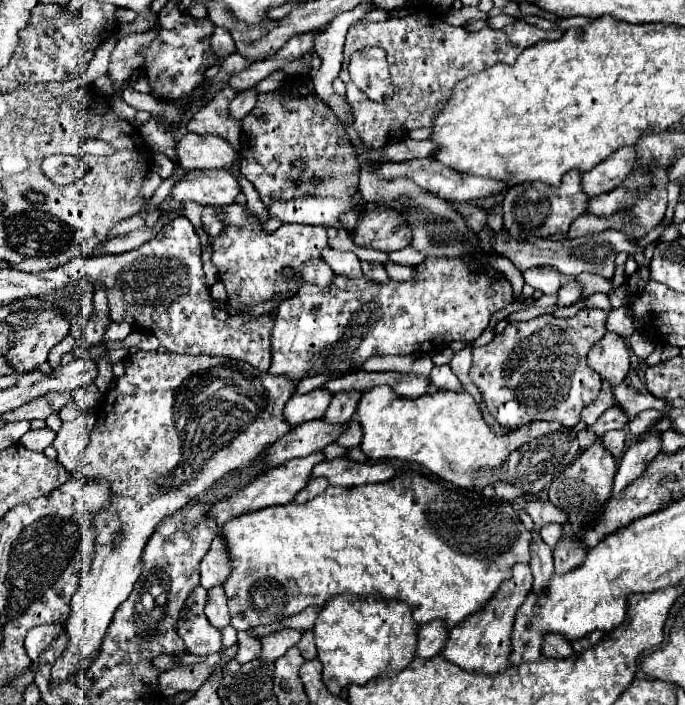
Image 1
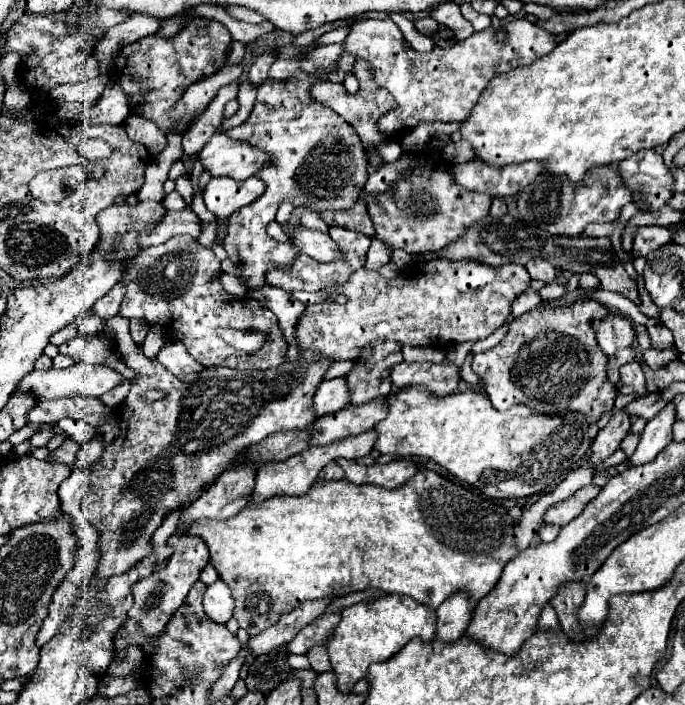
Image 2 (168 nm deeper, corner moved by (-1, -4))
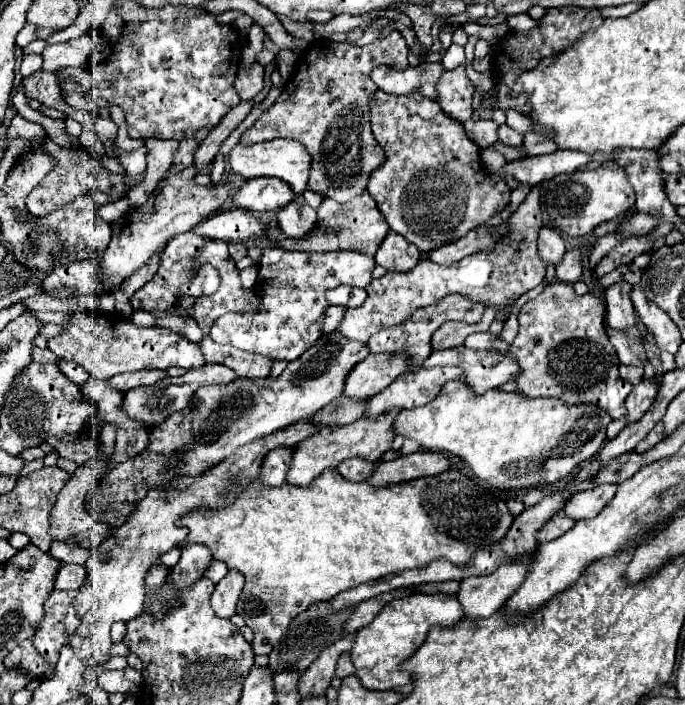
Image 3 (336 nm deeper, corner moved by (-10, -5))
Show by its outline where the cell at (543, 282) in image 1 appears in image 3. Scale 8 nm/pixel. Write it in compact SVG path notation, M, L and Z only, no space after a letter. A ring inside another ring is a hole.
M543 226L539 232L539 256L545 264L559 264L565 254L565 242L559 230Z

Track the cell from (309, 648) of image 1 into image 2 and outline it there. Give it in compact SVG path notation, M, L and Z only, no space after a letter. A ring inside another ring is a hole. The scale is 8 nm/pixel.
M322 645L312 647L312 649L306 653L306 657L308 657L308 661L310 661L310 665L312 665L312 669L314 669L316 673L322 673L322 671L330 671L330 669L332 669L332 667L330 667L330 661L328 661L328 653L326 653L326 649L324 649Z

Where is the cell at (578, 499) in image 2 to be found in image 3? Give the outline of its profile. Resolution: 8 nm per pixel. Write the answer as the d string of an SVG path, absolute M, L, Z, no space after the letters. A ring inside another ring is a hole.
M599 484L595 488L573 494L571 500L565 502L565 514L573 520L595 518L611 498L615 498L617 484Z

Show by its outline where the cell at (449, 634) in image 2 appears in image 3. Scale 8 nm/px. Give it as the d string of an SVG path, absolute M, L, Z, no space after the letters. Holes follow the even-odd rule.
M531 554L515 558L515 562L505 562L493 574L465 578L461 582L461 590L457 592L465 618L489 618L495 610L499 610L499 606L515 594L515 586L523 582L523 566L527 566L527 558L531 558Z

